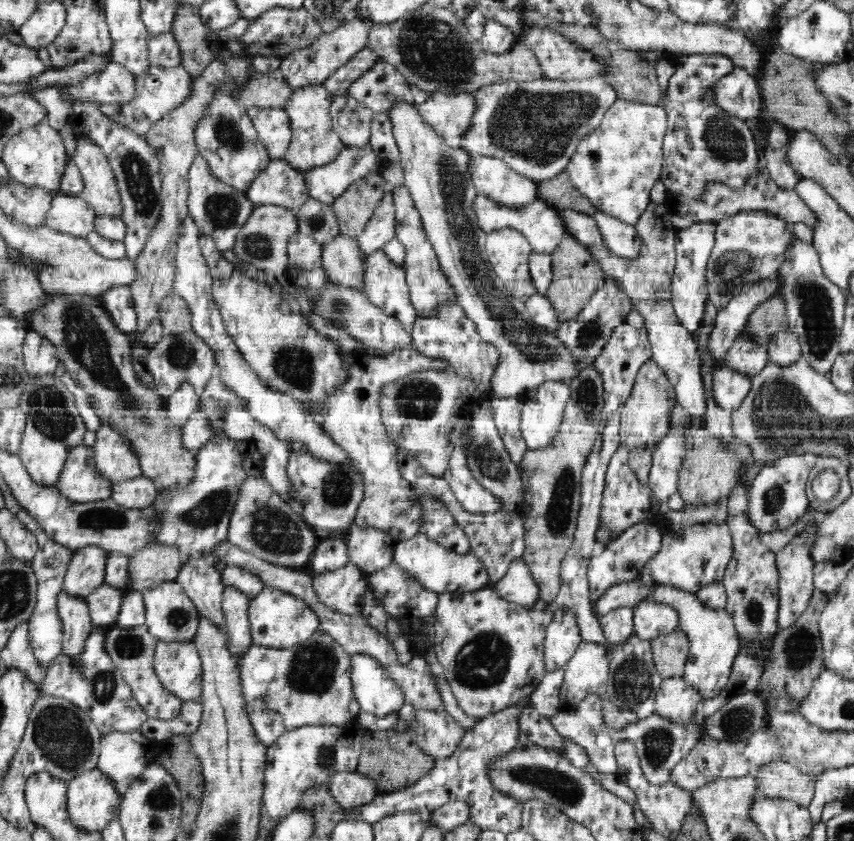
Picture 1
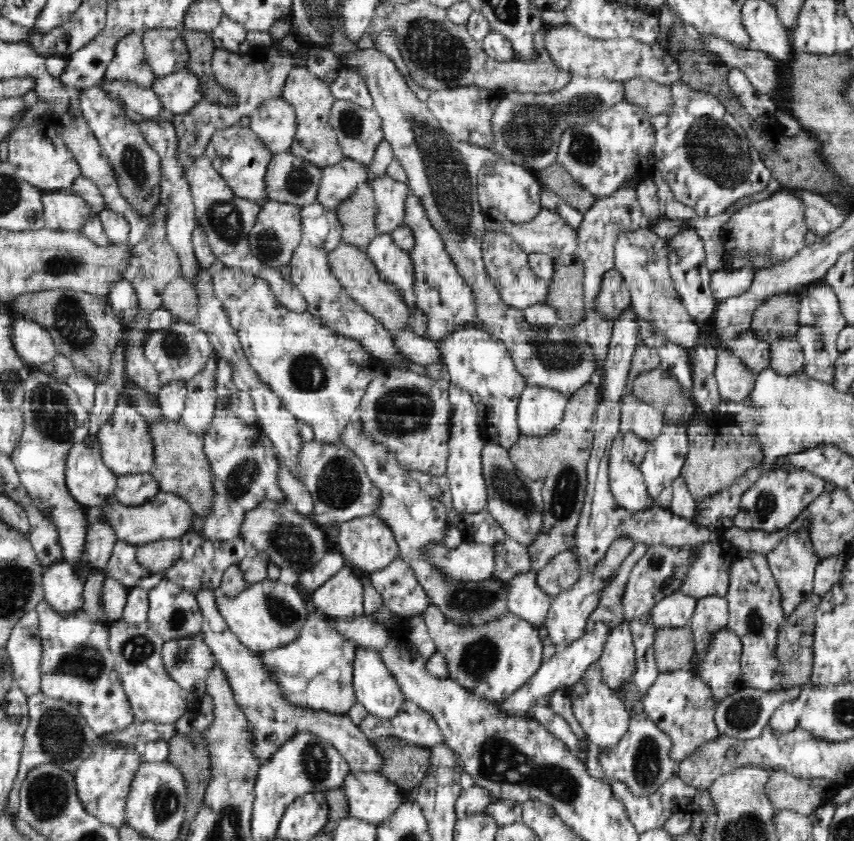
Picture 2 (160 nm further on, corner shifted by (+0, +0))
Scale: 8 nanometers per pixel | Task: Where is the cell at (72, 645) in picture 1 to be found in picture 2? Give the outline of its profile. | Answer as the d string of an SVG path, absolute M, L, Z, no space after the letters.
M67 561L54 563L43 571L43 595L50 607L60 614L68 614L83 610L83 586L80 575L74 572L74 565Z

